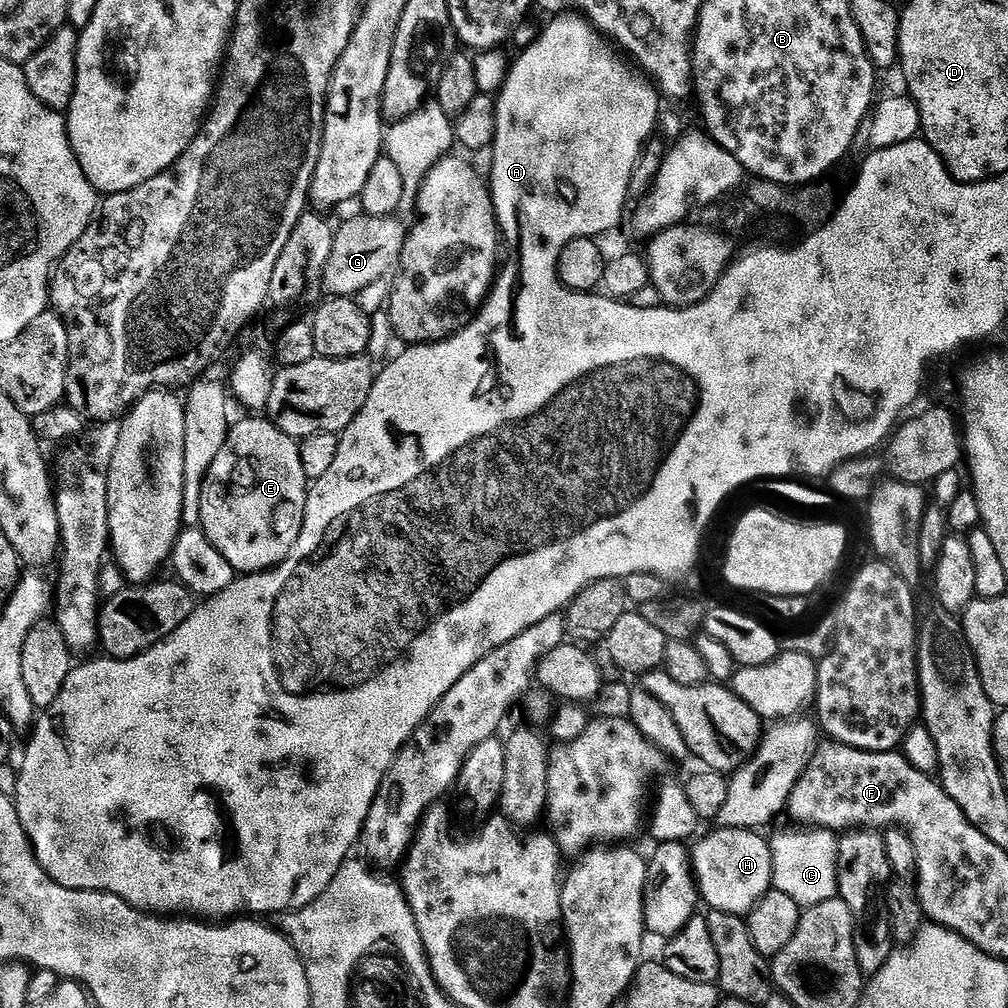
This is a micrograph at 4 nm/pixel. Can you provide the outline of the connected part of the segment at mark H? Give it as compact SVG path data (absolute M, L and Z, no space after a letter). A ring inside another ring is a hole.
M717 827L716 832L709 834L705 840L703 838L697 839L695 841L696 849L693 847L690 852L690 859L692 861L692 866L694 869L694 875L696 878L696 886L700 894L700 899L707 907L713 912L725 912L726 914L734 914L735 916L747 917L748 913L755 908L756 903L762 899L764 895L768 892L773 891L773 879L772 879L772 849L770 847L769 841L767 839L763 840L761 833L756 830L749 830L746 828L721 828Z

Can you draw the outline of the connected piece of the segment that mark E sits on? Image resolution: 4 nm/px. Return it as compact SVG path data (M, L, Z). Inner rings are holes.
M262 416L246 417L250 418L235 421L231 425L227 442L209 468L201 502L200 528L236 574L266 572L281 564L291 554L304 525L310 487L310 477L302 468L299 443L285 434L271 419Z

